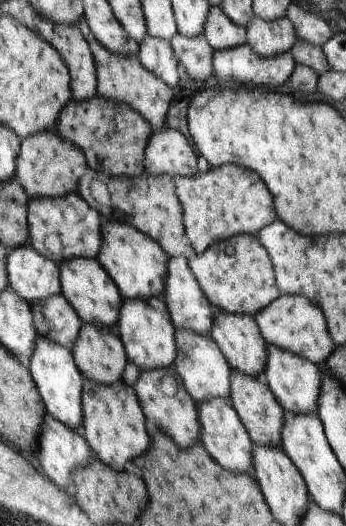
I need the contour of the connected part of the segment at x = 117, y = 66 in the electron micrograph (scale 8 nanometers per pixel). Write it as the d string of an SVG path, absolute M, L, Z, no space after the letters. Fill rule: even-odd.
M85 16L77 22L80 30L87 28L86 40L91 42L90 49L95 50L95 62L99 62L99 97L111 99L112 101L123 101L128 104L133 110L136 110L139 114L143 115L143 118L147 119L147 122L151 123L151 126L155 131L165 129L166 114L169 110L171 99L173 98L173 89L167 86L161 78L155 76L152 72L149 72L139 60L137 54L134 57L129 55L122 55L112 53L106 49L102 43L94 37L91 32L88 22L85 20Z

